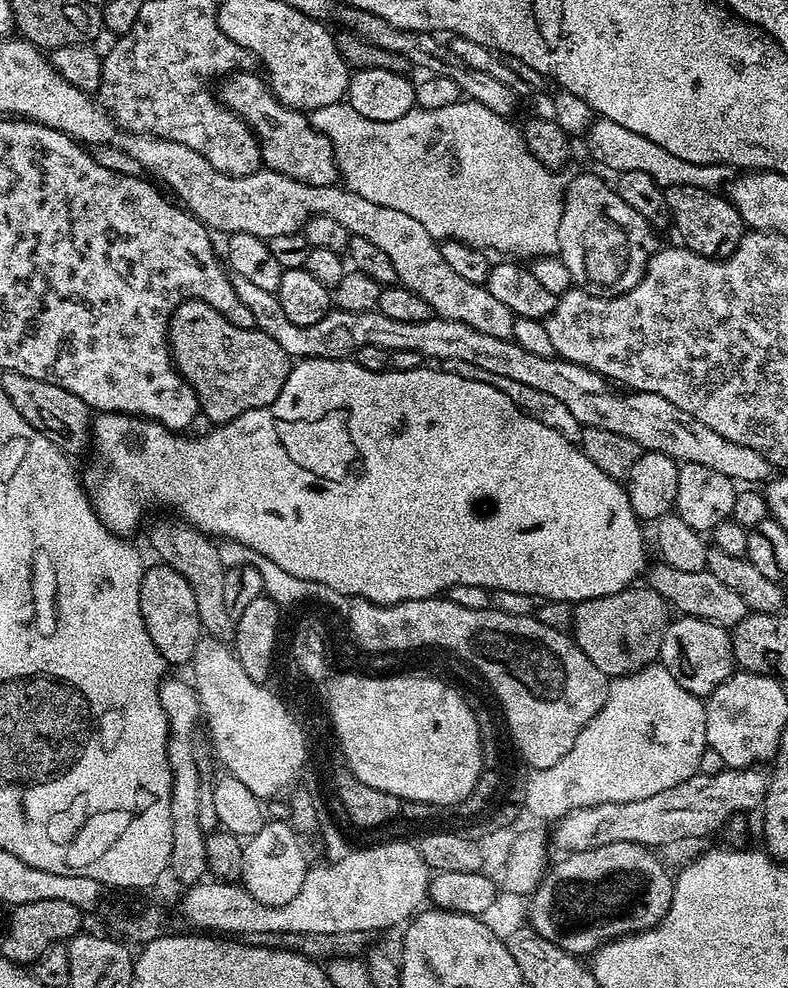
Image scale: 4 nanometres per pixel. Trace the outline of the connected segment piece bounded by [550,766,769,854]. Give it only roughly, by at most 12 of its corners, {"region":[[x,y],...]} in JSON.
{"region":[[724,766],[555,821],[567,854],[700,840],[759,809],[763,767]]}

